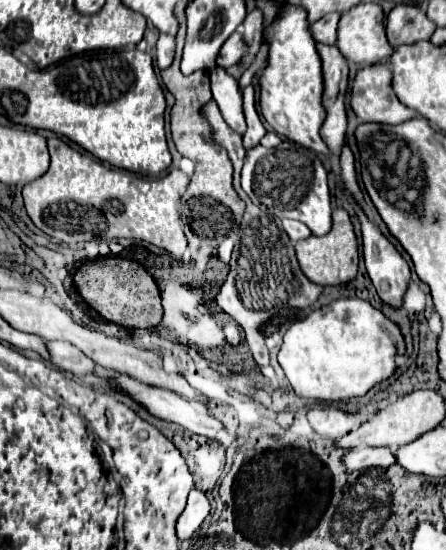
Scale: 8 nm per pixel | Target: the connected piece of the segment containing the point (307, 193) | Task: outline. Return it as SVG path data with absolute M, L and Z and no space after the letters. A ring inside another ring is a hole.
M283 139L283 143L275 149L257 145L247 151L241 171L241 187L255 205L263 205L273 217L297 219L305 223L313 235L325 235L331 231L331 193L327 185L327 171L313 151L293 141Z

